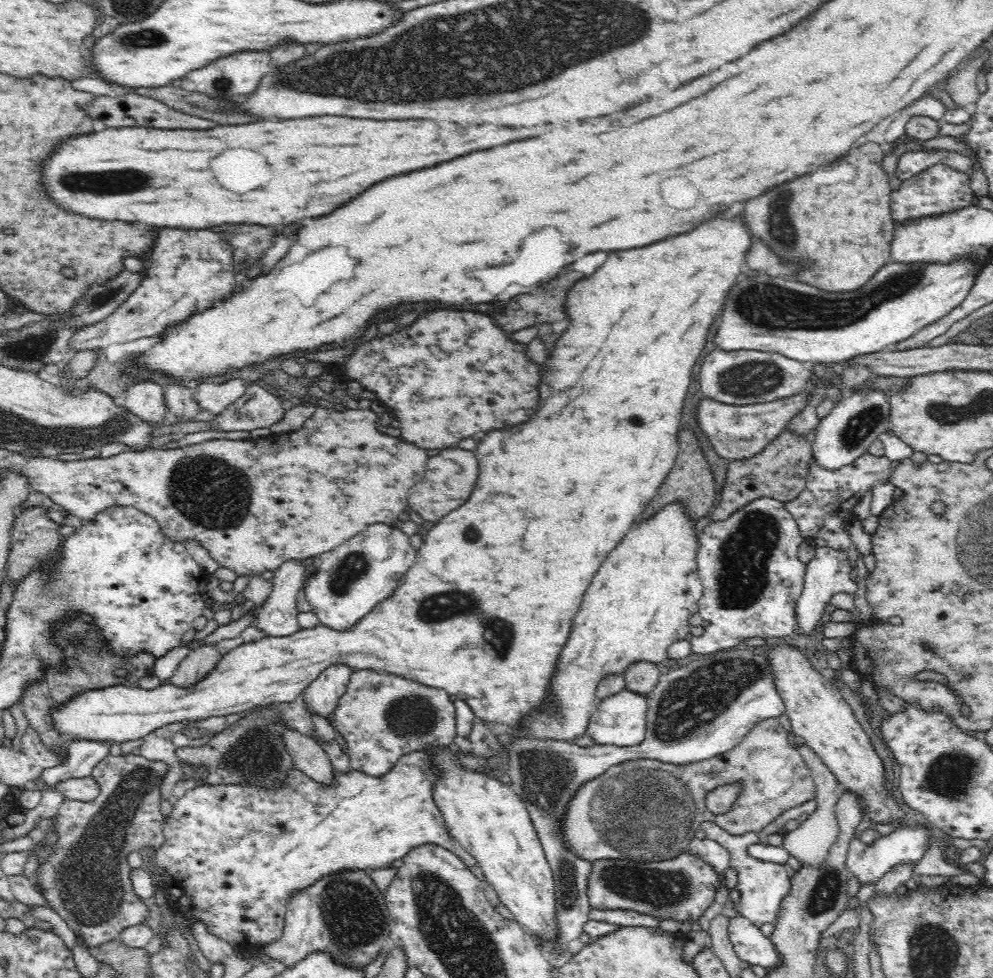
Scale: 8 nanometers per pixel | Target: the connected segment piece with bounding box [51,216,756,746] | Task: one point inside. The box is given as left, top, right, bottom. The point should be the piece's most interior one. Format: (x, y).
(554, 495)

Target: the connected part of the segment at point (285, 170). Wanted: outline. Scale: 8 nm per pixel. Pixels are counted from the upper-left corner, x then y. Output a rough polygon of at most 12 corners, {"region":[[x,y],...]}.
{"region":[[348,118],[63,140],[58,204],[294,226],[510,136]]}

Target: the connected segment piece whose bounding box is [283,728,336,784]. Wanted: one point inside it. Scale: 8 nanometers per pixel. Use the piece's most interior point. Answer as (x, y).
(309, 757)

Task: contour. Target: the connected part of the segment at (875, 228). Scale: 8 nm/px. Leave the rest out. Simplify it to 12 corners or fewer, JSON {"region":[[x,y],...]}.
{"region":[[888,153],[744,204],[802,284],[854,292],[892,257]]}

